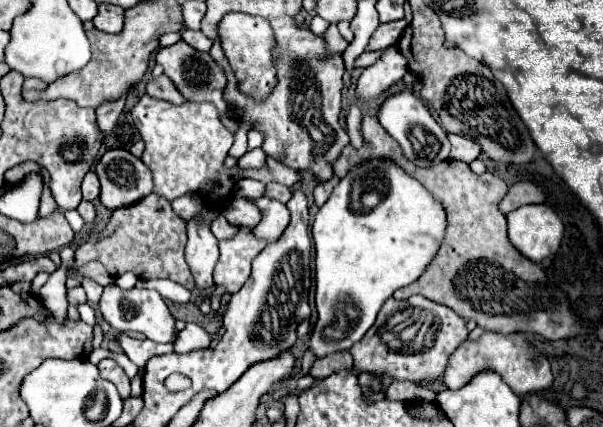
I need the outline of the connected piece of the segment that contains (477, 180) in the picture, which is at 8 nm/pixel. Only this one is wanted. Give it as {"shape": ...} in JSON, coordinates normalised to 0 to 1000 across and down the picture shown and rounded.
{"shape":[[[602,274],[602,326],[605,340],[599,349],[575,340],[552,386],[552,400],[562,419],[572,415],[579,396],[605,377],[645,372],[672,396],[672,405],[682,415],[692,415],[692,424],[698,424],[698,433],[705,433],[705,443],[711,443],[711,452],[731,471],[741,499],[741,536],[725,602],[718,602],[718,616],[711,616],[711,630],[705,630],[692,658],[665,672],[652,691],[655,700],[675,700],[688,686],[698,686],[708,700],[751,724],[771,752],[784,747],[801,775],[834,785],[891,780],[904,794],[940,794],[973,780],[973,766],[950,742],[940,691],[924,672],[910,672],[900,630],[861,597],[844,569],[837,504],[824,489],[824,475],[844,443],[837,424],[818,405],[788,410],[774,382],[751,372],[741,372],[715,396],[692,391],[668,368],[665,344],[645,311],[638,311],[625,274]]]}

